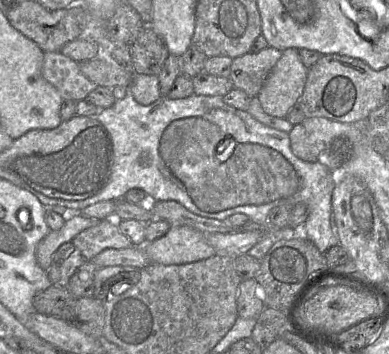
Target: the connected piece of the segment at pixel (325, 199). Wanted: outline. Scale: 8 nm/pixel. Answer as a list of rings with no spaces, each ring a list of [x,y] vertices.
[[[127,87],[127,95],[116,100],[110,108],[100,110],[94,120],[104,126],[112,142],[113,165],[107,184],[100,192],[83,200],[55,199],[39,192],[33,193],[45,208],[63,206],[82,210],[101,201],[119,201],[128,190],[137,188],[145,192],[150,201],[176,201],[202,217],[223,221],[231,215],[241,213],[262,229],[261,239],[247,252],[247,255],[260,261],[276,242],[269,232],[269,212],[277,206],[304,203],[308,208],[305,220],[307,239],[323,254],[330,247],[339,244],[332,217],[332,193],[338,181],[338,173],[330,170],[323,158],[316,162],[305,162],[297,158],[291,151],[288,133],[268,127],[247,111],[225,104],[222,97],[193,94],[184,99],[171,100],[161,96],[154,103],[143,106],[134,100]]]

